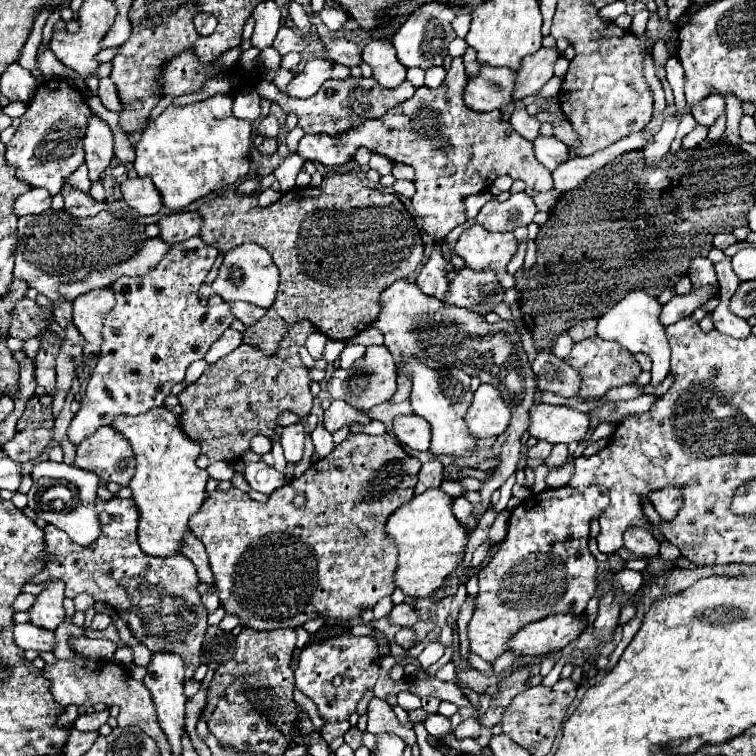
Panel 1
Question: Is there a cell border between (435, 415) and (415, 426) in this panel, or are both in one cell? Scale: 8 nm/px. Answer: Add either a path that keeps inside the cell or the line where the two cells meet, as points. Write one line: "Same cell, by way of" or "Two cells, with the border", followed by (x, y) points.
Two cells, with the border (413, 412), (416, 415), (419, 415), (420, 417), (426, 419), (426, 421), (428, 421), (428, 423), (430, 423), (431, 425), (432, 438), (429, 450)

